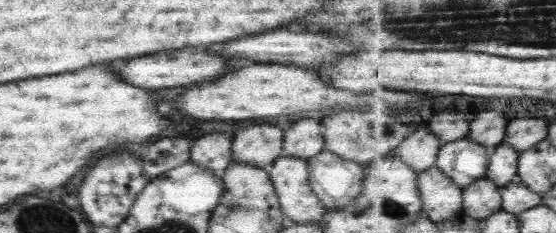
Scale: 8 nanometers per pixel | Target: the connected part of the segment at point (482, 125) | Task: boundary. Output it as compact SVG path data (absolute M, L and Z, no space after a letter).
M485 111L476 117L477 119L472 121L469 139L486 145L493 153L506 141L507 130L511 121L499 111Z

